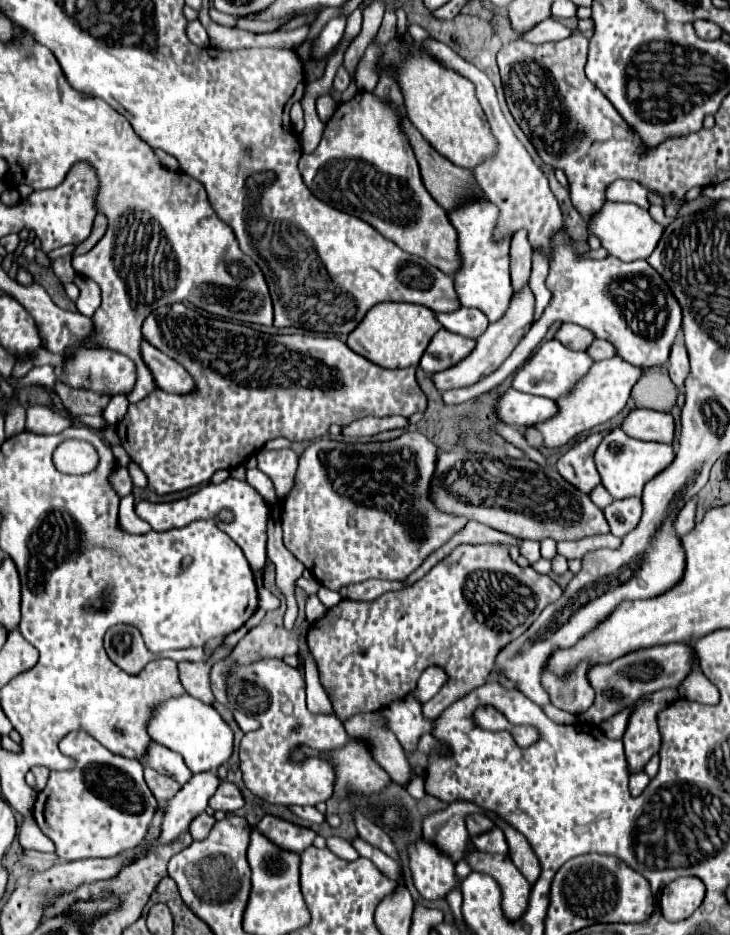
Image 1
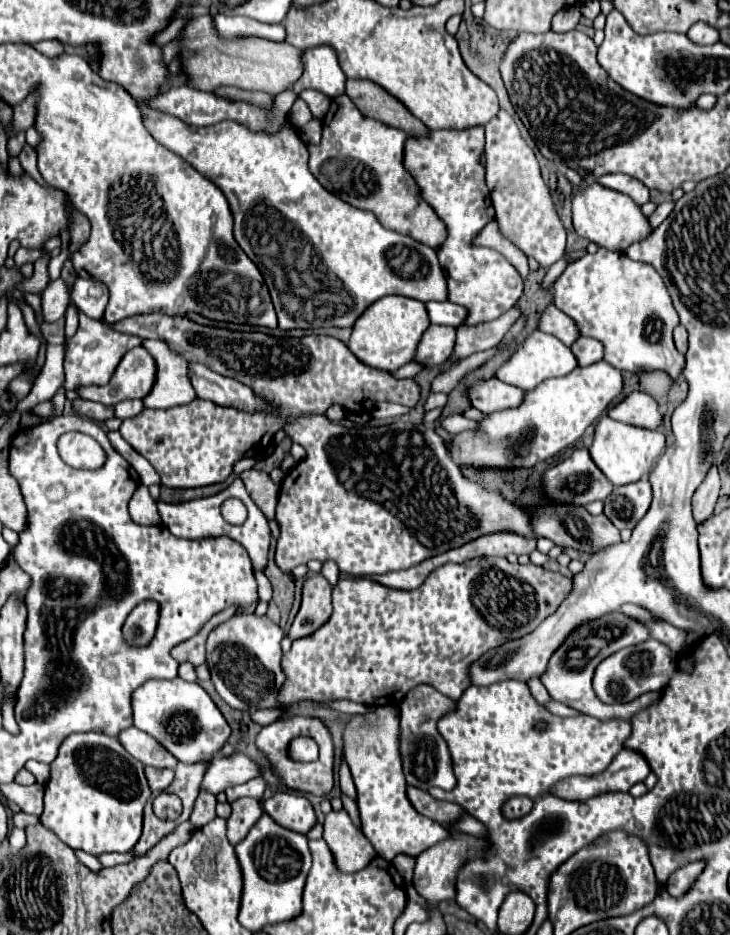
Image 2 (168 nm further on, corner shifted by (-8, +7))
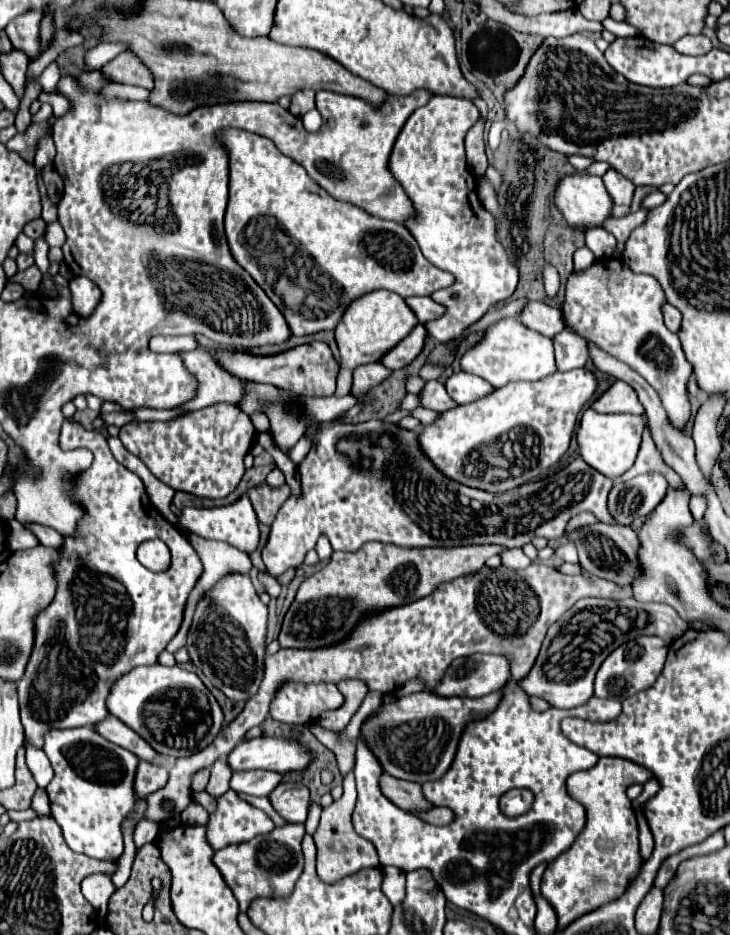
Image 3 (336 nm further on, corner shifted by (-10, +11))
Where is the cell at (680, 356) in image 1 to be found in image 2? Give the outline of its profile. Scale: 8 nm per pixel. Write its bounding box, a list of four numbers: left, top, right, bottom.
[674,325,688,353]

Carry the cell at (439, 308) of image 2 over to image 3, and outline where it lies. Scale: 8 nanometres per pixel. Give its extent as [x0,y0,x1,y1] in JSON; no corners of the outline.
[406,297,446,323]

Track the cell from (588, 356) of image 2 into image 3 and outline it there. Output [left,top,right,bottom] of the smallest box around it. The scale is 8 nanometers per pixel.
[554,329,590,371]

